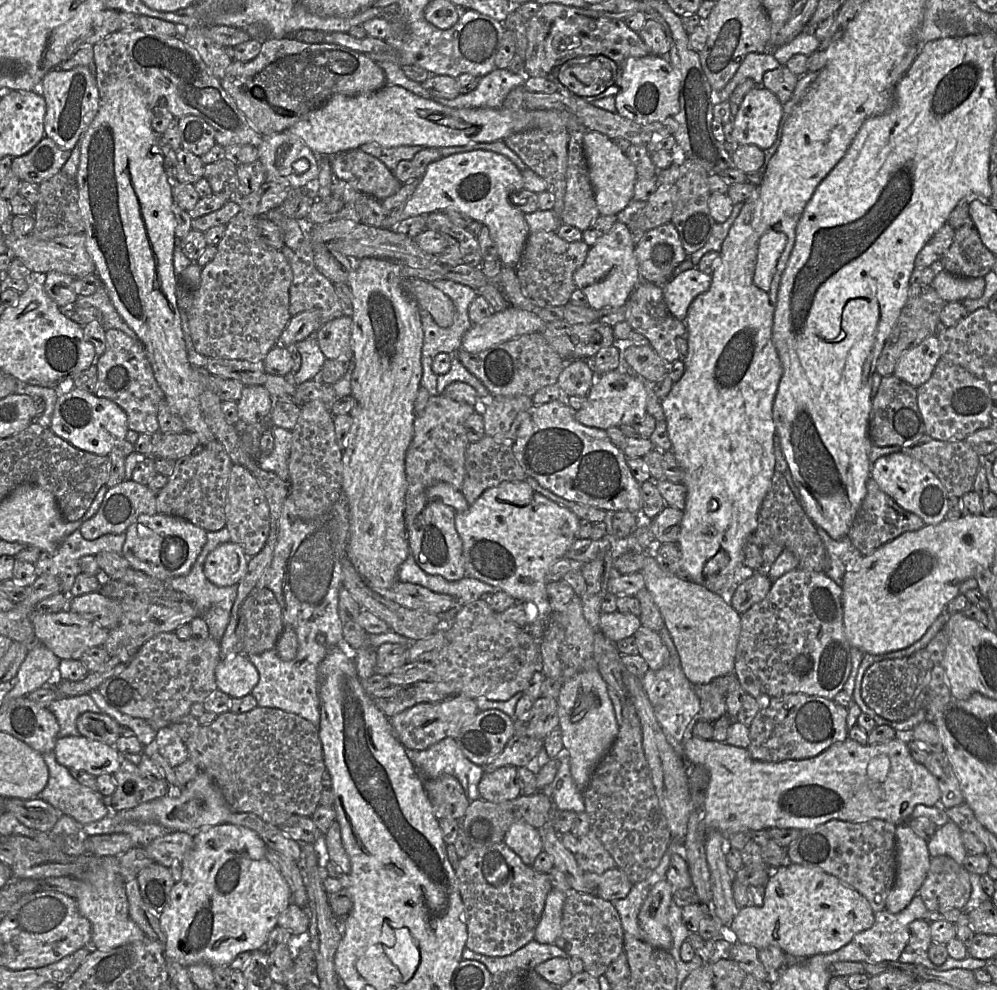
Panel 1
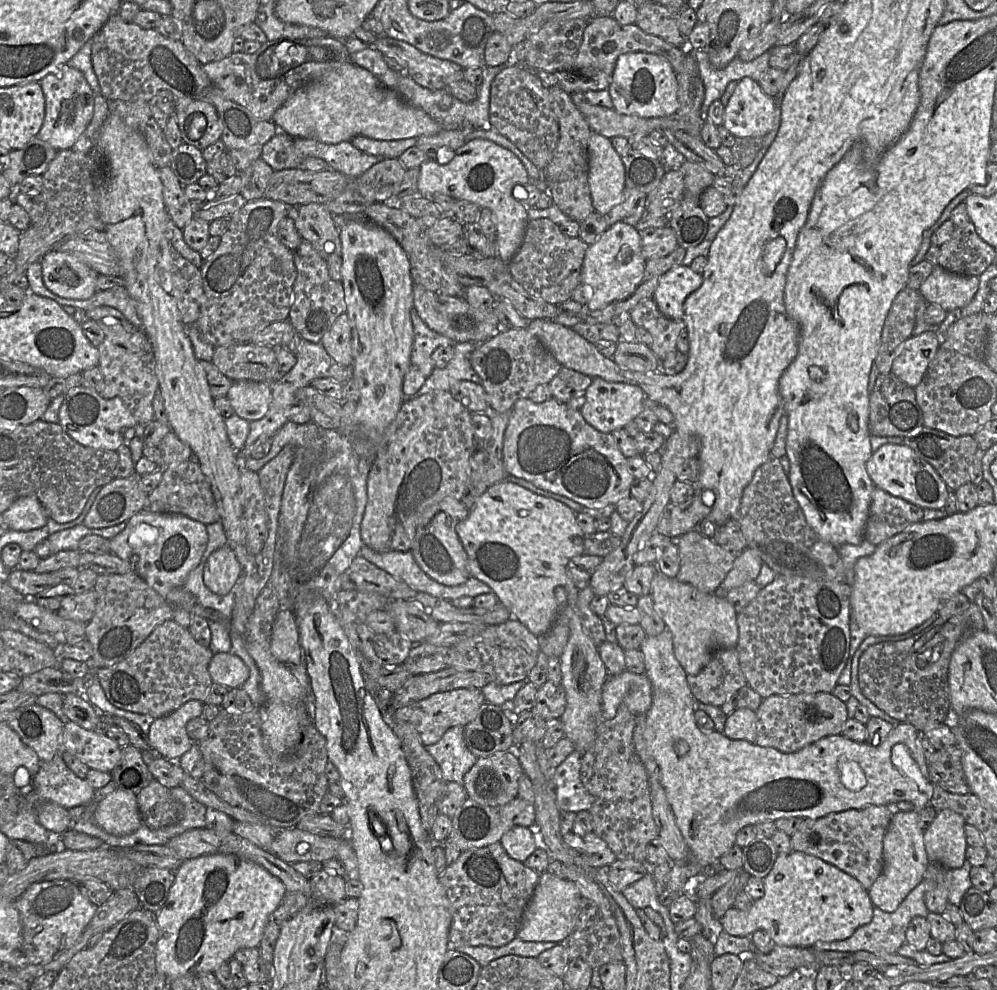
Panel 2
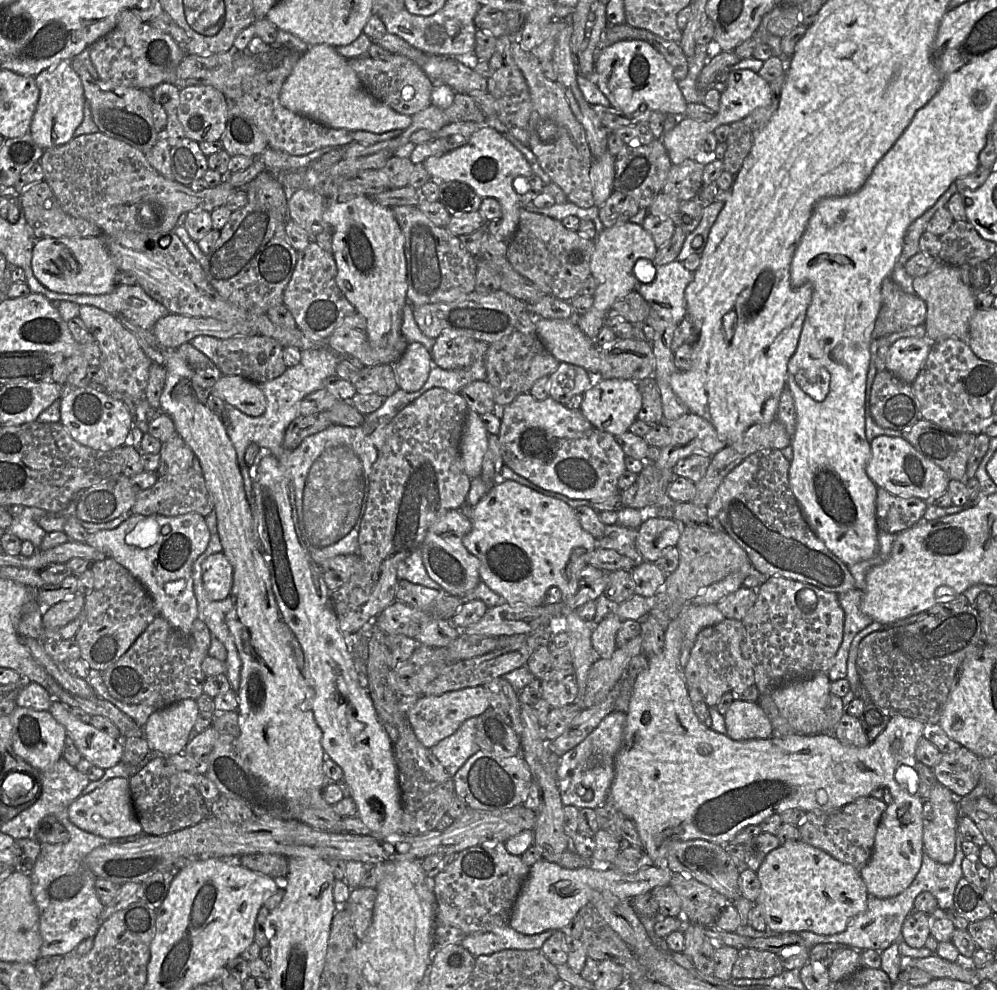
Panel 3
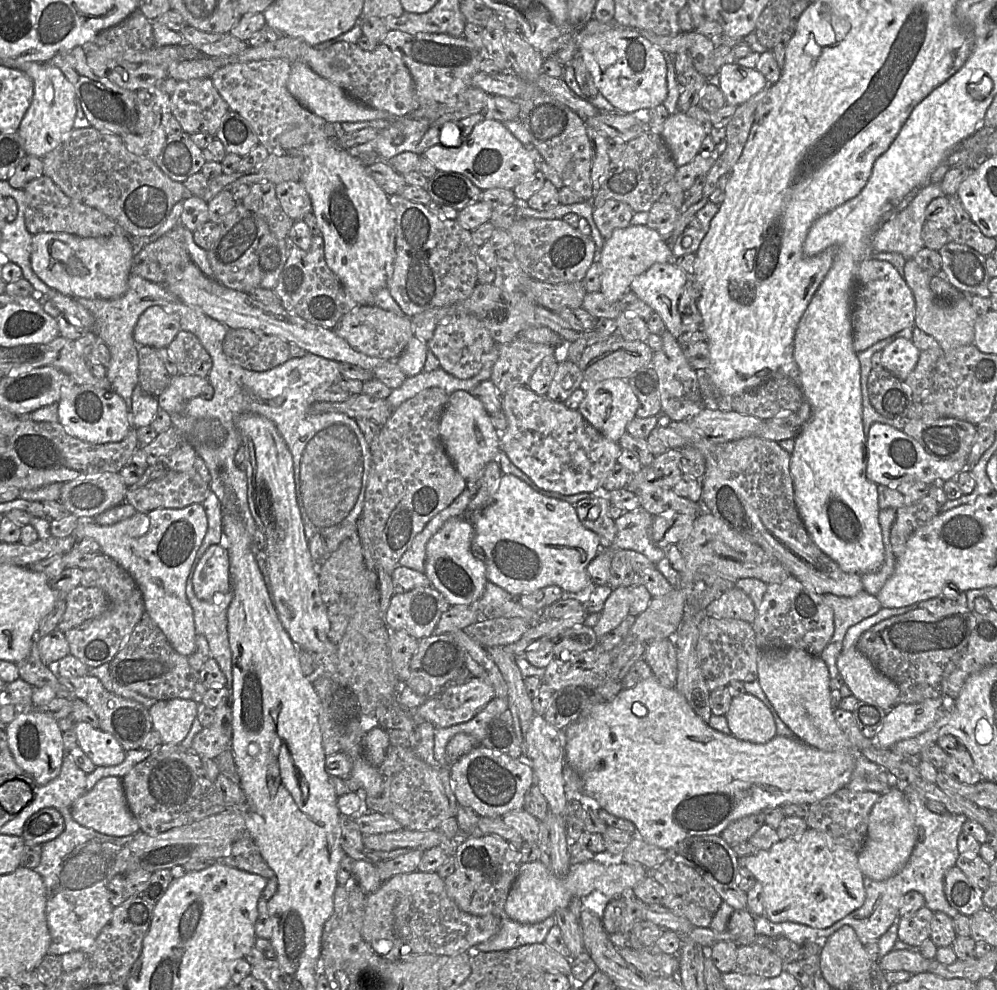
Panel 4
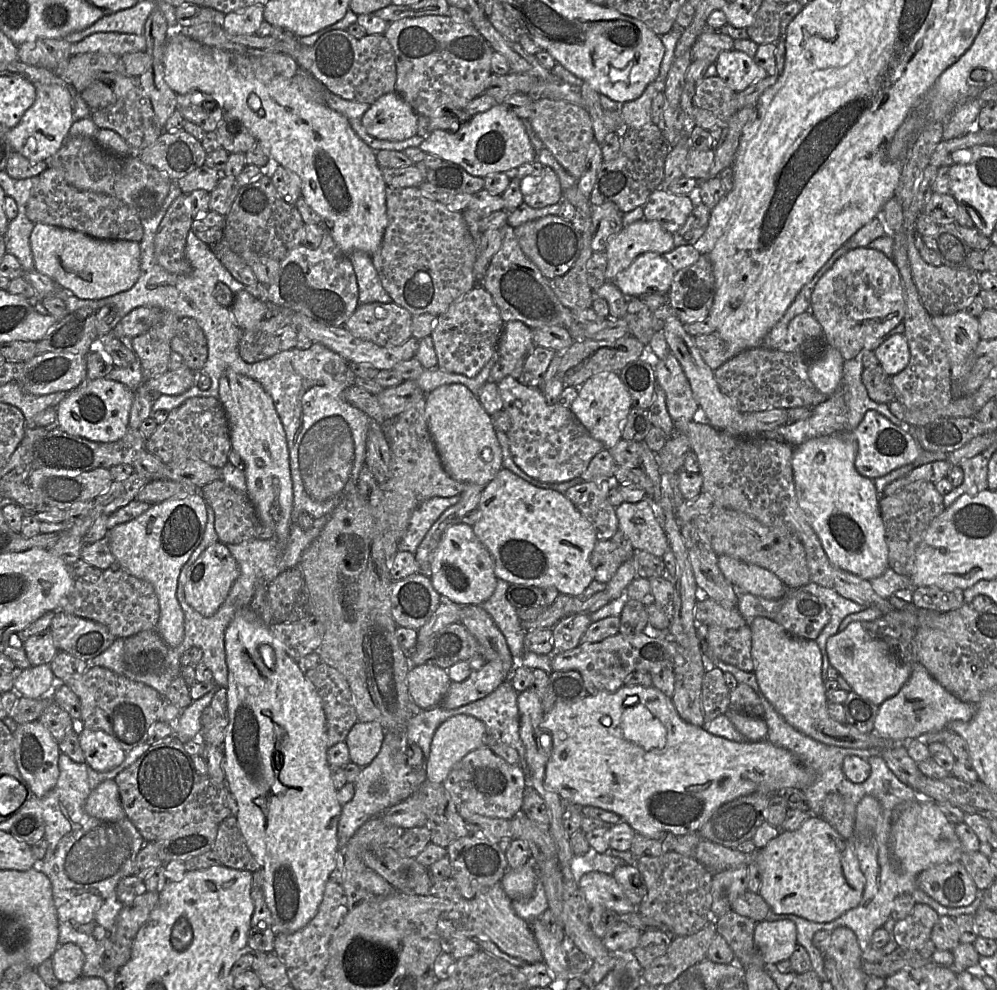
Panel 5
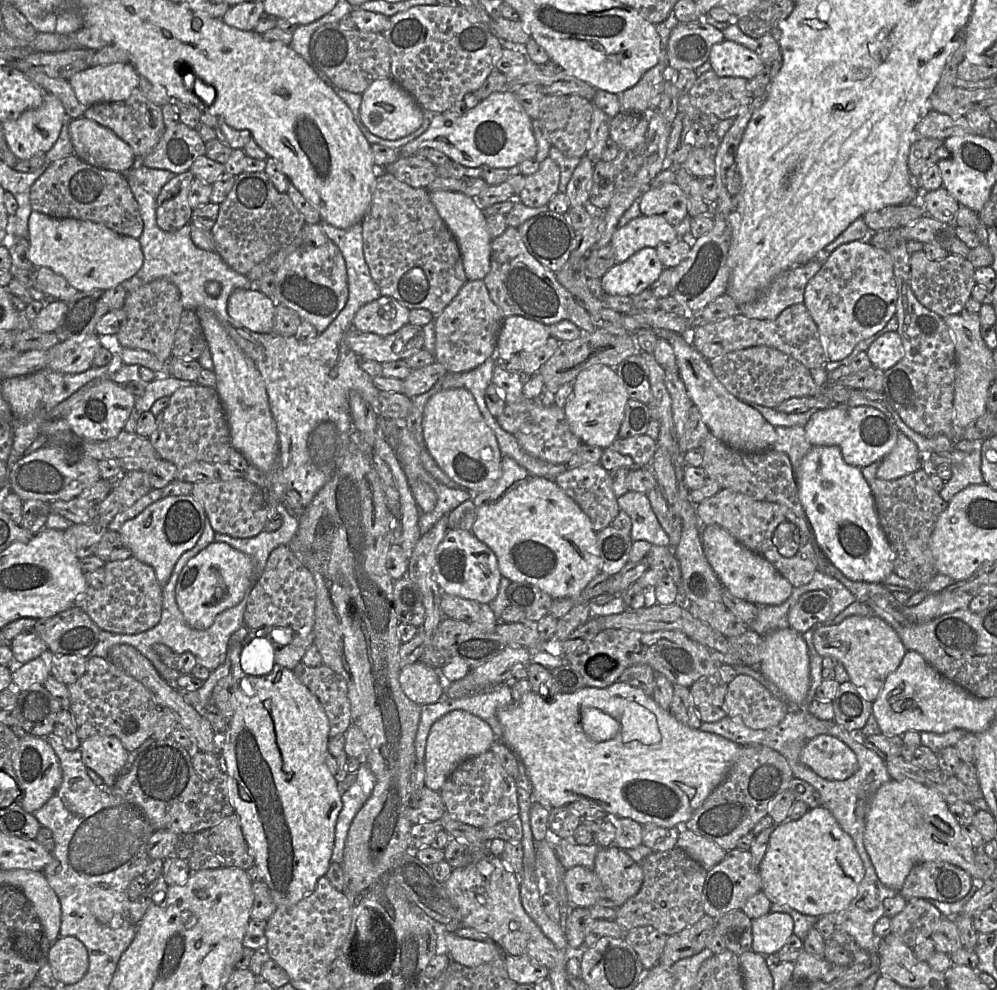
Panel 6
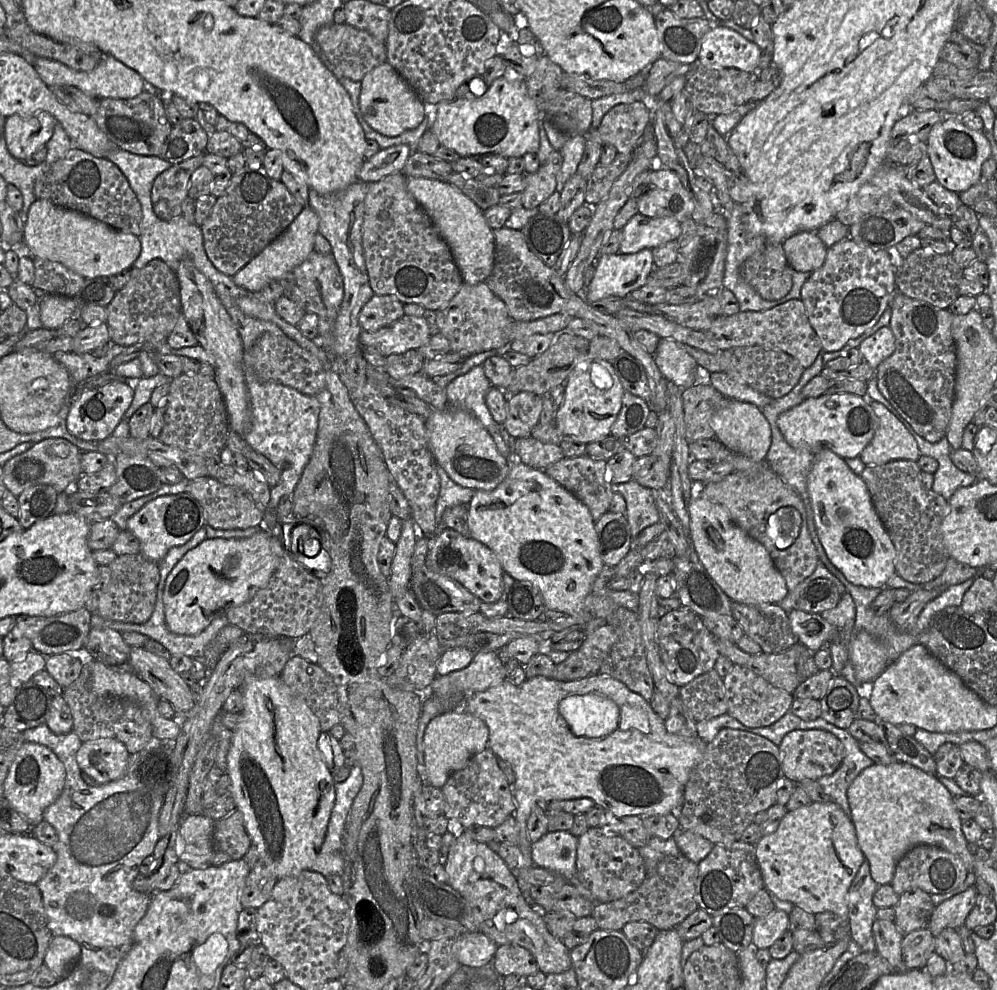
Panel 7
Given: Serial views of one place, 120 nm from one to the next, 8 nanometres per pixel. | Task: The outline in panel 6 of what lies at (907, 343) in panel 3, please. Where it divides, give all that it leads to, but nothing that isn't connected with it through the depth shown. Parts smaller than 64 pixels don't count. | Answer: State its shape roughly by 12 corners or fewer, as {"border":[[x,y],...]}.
{"border":[[897,332],[884,333],[866,353],[874,367],[886,371],[902,359]]}

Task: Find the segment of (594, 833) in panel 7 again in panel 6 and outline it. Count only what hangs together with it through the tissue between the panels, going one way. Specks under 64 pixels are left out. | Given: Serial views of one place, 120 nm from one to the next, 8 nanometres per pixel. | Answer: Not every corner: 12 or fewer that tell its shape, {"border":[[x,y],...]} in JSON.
{"border":[[614,844],[592,870],[615,907],[636,895],[641,866]]}

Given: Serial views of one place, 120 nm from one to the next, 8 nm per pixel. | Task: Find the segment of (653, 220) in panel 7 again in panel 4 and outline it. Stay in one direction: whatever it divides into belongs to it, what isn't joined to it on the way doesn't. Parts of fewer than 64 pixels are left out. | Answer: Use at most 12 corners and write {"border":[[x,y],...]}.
{"border":[[647,225],[614,230],[597,260],[600,292],[618,302],[671,245]]}

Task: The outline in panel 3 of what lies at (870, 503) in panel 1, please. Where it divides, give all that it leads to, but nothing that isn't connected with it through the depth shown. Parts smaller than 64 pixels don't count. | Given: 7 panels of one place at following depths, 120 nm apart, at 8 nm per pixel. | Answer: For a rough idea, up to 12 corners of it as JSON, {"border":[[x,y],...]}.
{"border":[[877,488],[878,530],[893,535],[921,520],[928,502]]}

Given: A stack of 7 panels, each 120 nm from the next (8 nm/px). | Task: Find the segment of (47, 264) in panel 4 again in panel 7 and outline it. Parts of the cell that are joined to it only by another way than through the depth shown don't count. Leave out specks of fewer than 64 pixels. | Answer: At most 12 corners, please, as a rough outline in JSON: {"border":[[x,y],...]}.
{"border":[[44,199],[22,255],[85,279],[134,267],[137,236]]}

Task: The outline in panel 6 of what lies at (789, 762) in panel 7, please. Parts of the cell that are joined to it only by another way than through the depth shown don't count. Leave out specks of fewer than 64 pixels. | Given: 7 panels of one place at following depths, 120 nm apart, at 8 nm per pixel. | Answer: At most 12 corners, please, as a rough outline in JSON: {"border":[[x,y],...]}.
{"border":[[825,734],[810,739],[799,759],[827,780],[858,769],[852,750]]}

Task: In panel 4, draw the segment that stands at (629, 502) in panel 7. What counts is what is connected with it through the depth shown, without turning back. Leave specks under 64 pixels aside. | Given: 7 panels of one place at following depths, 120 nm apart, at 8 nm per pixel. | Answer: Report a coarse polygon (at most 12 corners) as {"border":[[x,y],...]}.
{"border":[[641,506],[615,520],[609,549],[632,550],[655,565],[665,550],[650,537],[653,515]]}

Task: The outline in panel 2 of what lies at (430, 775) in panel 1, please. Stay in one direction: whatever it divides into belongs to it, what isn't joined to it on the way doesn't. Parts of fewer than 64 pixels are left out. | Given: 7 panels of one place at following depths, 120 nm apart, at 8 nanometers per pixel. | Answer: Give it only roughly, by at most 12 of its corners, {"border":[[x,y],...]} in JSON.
{"border":[[464,727],[450,728],[426,749],[447,783],[463,785],[478,760]]}

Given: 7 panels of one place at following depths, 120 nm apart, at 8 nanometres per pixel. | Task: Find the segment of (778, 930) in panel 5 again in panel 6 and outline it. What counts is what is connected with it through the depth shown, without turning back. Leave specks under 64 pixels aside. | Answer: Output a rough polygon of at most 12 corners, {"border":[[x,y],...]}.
{"border":[[790,915],[752,920],[752,949],[777,954],[793,934]]}

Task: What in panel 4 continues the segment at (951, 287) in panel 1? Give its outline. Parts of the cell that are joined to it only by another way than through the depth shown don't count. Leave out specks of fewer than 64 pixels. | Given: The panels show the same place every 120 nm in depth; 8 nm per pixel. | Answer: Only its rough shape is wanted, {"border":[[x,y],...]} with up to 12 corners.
{"border":[[912,258],[903,278],[915,300],[915,326],[944,353],[974,340],[971,296],[940,301]]}

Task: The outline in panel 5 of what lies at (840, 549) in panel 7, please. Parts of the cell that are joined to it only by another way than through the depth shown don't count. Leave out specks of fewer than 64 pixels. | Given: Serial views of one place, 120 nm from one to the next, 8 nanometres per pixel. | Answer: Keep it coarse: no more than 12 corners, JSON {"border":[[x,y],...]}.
{"border":[[848,433],[793,446],[798,505],[829,561],[889,567],[874,481]]}

